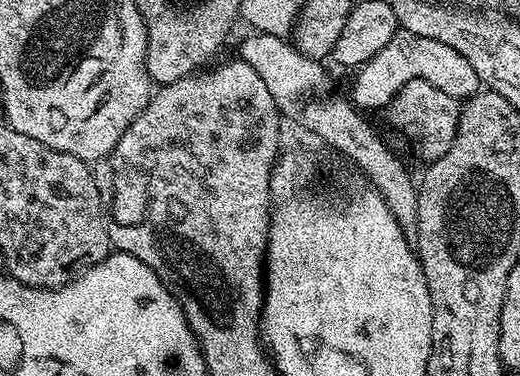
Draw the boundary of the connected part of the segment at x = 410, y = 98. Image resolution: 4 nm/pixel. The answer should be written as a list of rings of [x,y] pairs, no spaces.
[[[413,79],[404,84],[384,108],[386,123],[399,131],[414,146],[414,151],[423,159],[423,164],[435,163],[448,149],[452,149],[462,108],[459,100],[445,94],[428,80]]]

